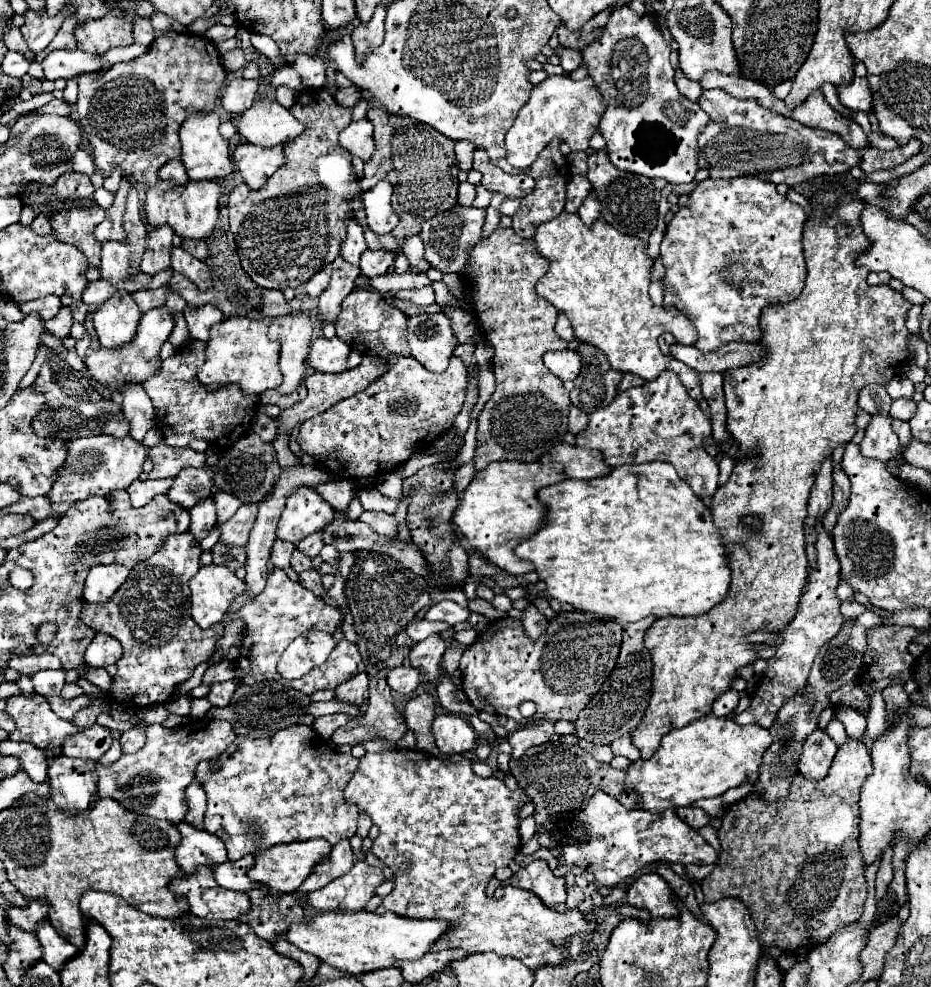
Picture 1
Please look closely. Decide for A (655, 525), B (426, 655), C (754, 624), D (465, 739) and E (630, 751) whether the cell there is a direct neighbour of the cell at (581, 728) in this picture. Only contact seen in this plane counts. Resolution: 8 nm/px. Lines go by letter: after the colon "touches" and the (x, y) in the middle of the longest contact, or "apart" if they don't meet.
A: touches (641, 619)
B: apart
C: touches (651, 674)
D: apart
E: touches (620, 737)

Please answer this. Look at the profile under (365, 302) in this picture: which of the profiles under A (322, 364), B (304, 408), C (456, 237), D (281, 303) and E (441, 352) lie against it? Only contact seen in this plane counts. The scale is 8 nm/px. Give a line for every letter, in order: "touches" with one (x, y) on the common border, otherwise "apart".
A: touches (344, 341)
B: touches (375, 355)
C: apart
D: apart
E: touches (406, 337)

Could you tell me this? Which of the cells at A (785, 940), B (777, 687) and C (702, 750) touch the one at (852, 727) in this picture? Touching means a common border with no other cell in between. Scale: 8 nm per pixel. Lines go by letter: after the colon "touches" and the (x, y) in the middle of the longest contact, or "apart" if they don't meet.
A: touches (856, 739)
B: apart
C: apart

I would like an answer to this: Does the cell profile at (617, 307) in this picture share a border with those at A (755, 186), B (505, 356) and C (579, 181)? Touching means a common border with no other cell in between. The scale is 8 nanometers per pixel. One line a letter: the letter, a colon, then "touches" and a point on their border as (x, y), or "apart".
A: touches (686, 318)
B: touches (542, 276)
C: touches (570, 213)

